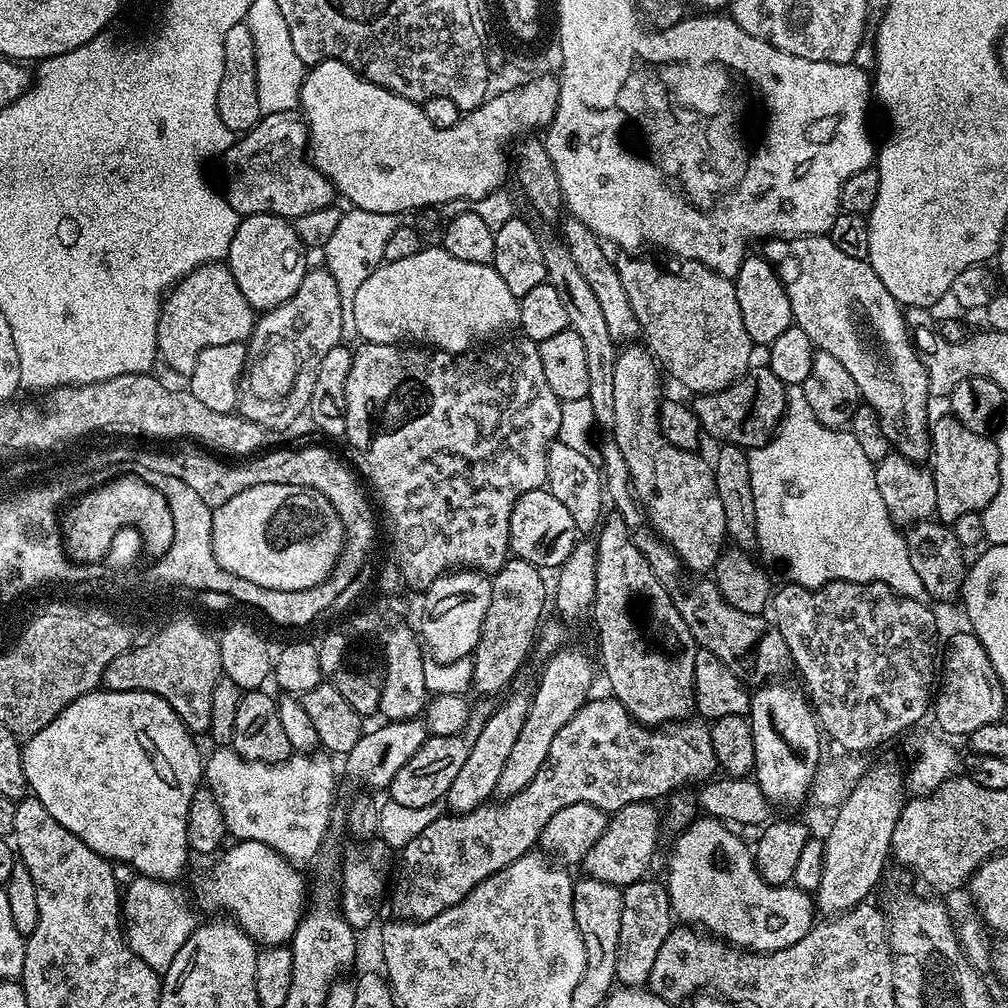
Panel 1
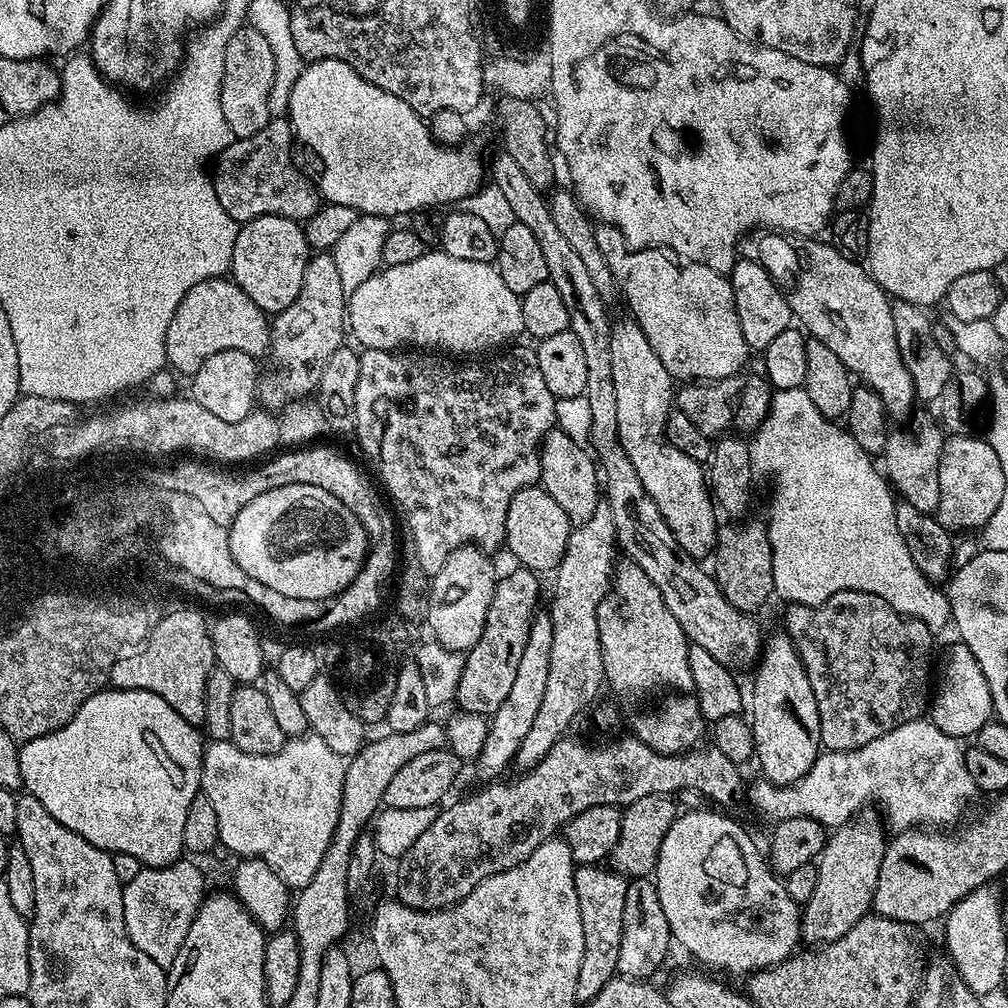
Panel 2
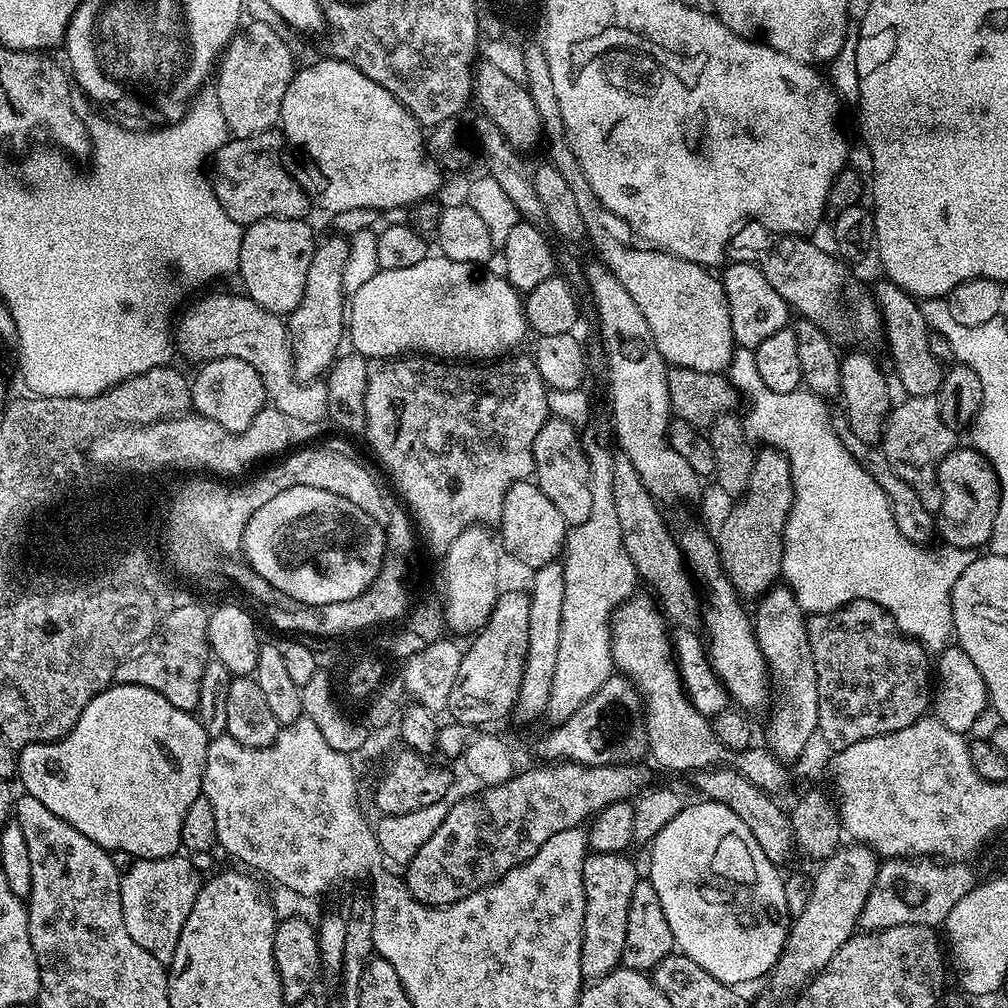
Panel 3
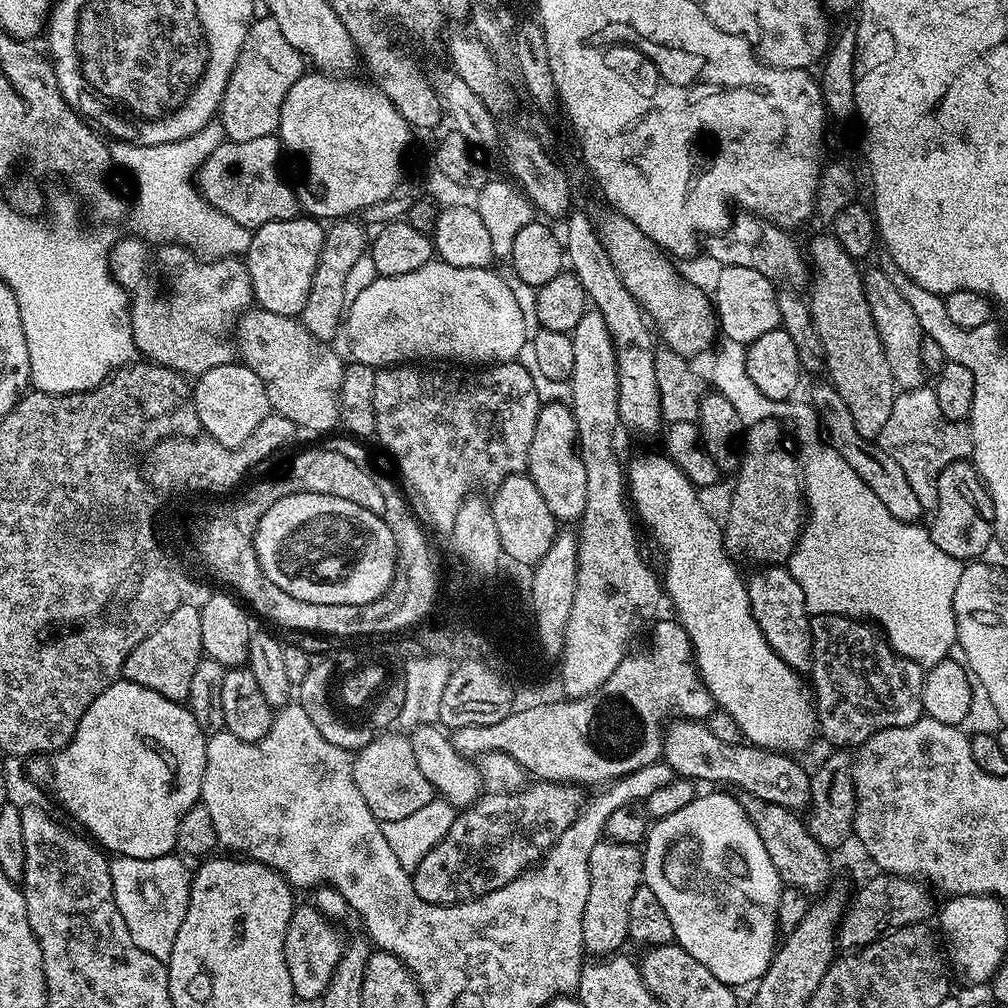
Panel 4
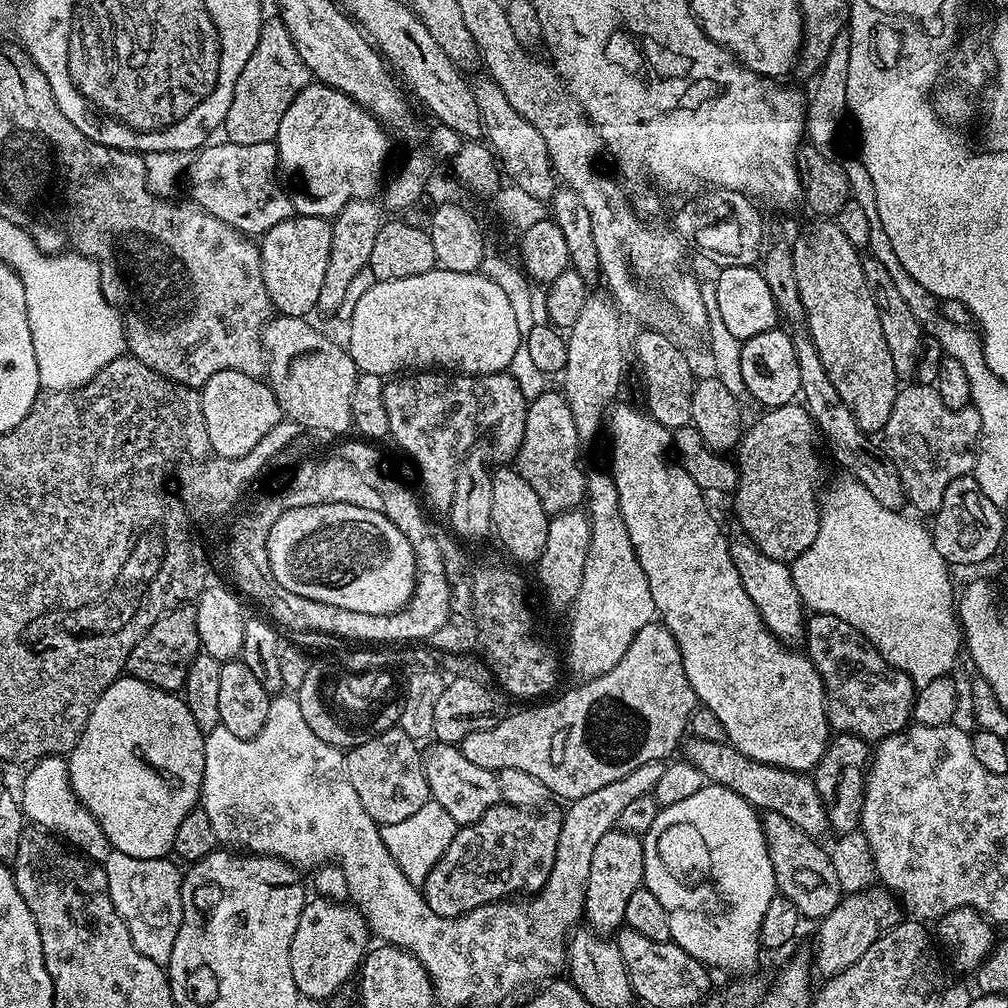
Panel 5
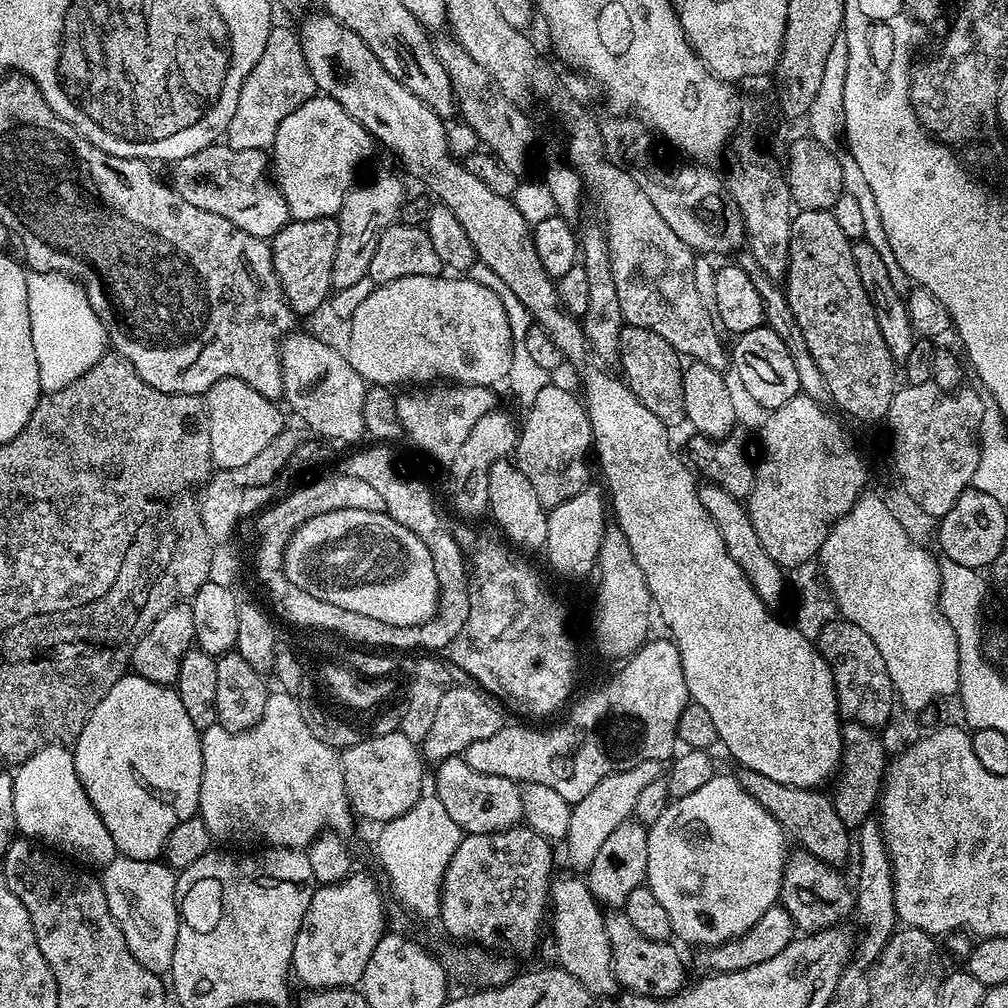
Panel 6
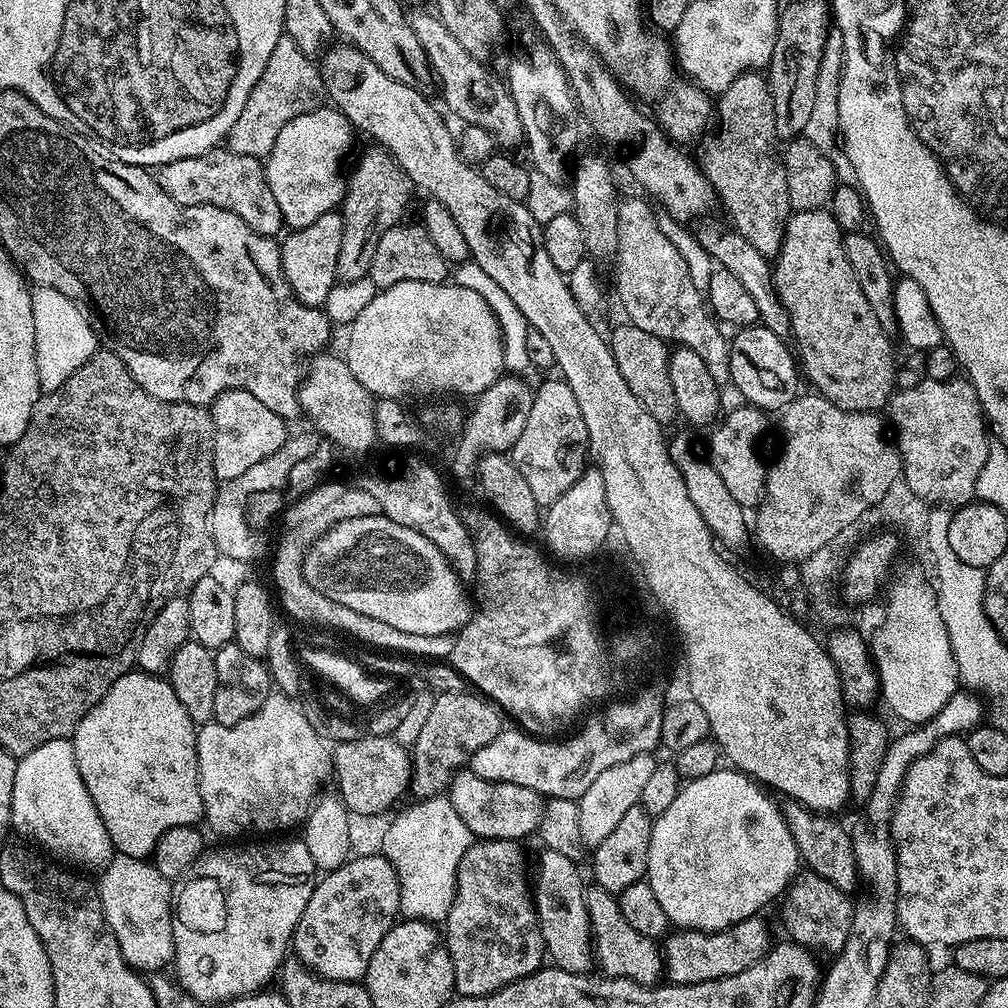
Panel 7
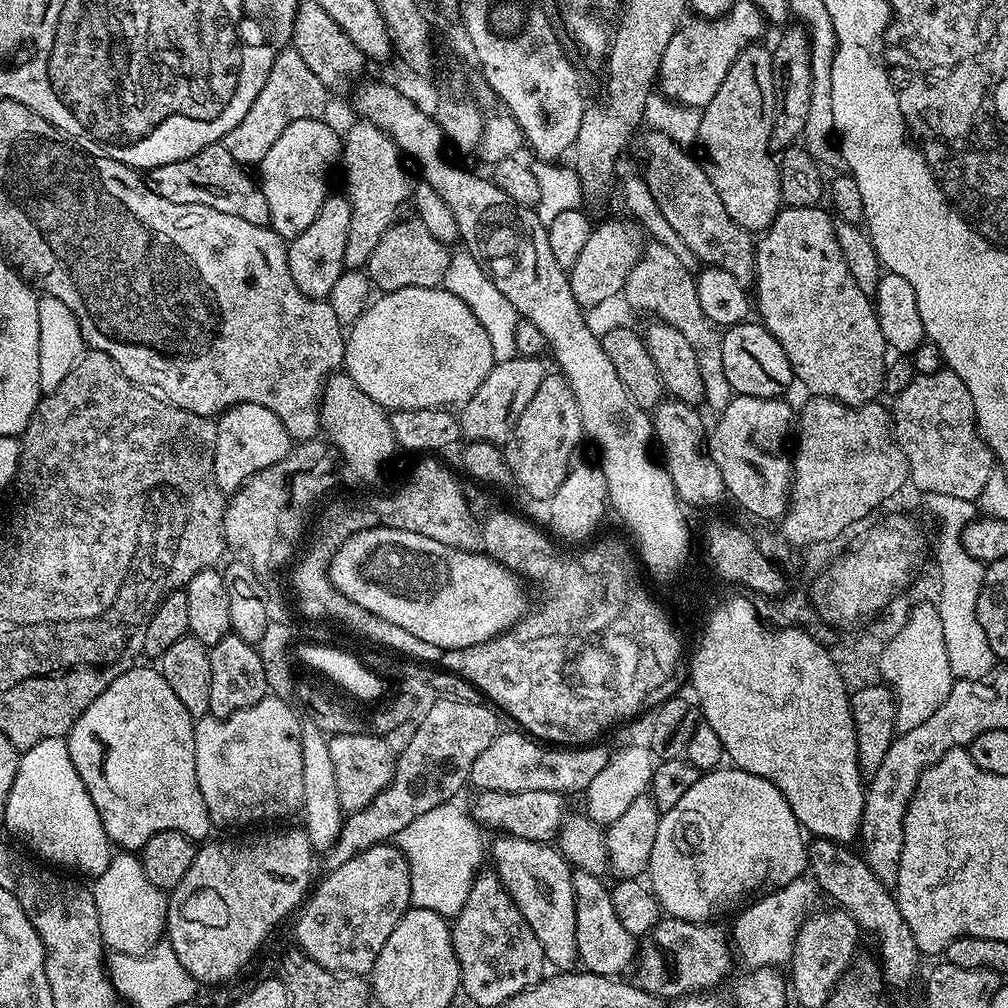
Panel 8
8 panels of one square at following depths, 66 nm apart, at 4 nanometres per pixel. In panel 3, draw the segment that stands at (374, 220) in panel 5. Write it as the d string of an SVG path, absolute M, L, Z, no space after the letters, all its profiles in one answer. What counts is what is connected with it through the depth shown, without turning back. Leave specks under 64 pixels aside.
M331 234L319 241L314 250L314 258L310 258L310 270L306 274L306 290L302 294L302 302L287 317L288 334L292 341L294 371L296 378L302 381L323 377L332 366L341 351L340 339L346 336L346 295L343 290L342 274L346 268L349 241L343 235Z

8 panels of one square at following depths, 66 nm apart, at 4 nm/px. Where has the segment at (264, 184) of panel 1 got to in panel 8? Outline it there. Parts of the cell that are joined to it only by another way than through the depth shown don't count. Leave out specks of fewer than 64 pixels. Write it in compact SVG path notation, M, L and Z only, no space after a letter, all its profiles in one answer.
M223 143L211 144L190 158L178 162L166 162L146 172L146 183L154 194L162 194L170 202L182 202L194 206L210 206L222 210L222 214L234 214L234 218L246 218L246 222L267 225L270 218L270 206L262 194L259 183L248 177L249 169L230 158Z

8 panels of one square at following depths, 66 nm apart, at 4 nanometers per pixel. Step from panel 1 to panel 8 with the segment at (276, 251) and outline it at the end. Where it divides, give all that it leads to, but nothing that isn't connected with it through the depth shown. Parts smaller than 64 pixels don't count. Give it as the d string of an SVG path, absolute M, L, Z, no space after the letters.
M330 194L325 198L324 204L318 210L318 218L302 230L288 244L288 265L290 266L290 278L294 278L294 286L302 290L315 300L323 300L328 297L330 290L334 290L334 282L344 271L344 259L346 258L346 237L350 235L350 202L347 195Z

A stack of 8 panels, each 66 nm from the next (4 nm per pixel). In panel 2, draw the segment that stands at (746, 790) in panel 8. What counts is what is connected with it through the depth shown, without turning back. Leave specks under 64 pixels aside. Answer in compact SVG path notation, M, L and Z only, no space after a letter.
M714 810L718 812L684 812L681 811L679 815L677 815L676 823L674 825L674 840L676 836L676 876L680 880L684 880L684 884L680 884L677 888L666 888L666 886L658 887L658 898L662 898L662 910L666 913L666 922L670 926L670 930L672 931L673 941L678 945L681 944L682 947L685 948L686 951L690 952L692 955L697 956L698 959L701 960L704 964L709 964L712 968L721 968L724 972L744 972L743 974L751 974L754 972L761 971L765 968L773 968L775 964L780 964L784 960L788 959L789 956L793 955L797 951L796 943L799 945L801 943L802 937L800 934L800 913L802 911L801 905L797 904L794 898L790 898L790 894L784 888L784 881L781 879L779 875L770 867L769 861L767 859L764 860L760 857L760 852L755 848L752 844L744 844L740 848L740 824L736 820L731 820L728 816L723 816L723 811Z

